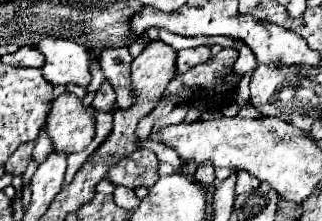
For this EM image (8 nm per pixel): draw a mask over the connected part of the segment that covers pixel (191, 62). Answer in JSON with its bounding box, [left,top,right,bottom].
[175,46,211,76]

